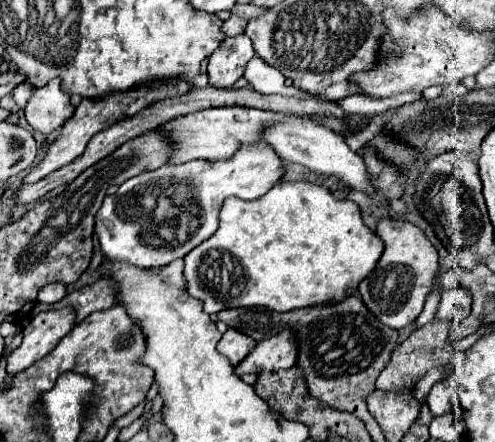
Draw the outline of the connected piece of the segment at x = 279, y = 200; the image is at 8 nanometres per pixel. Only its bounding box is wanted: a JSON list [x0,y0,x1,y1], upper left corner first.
[183,182,383,314]

